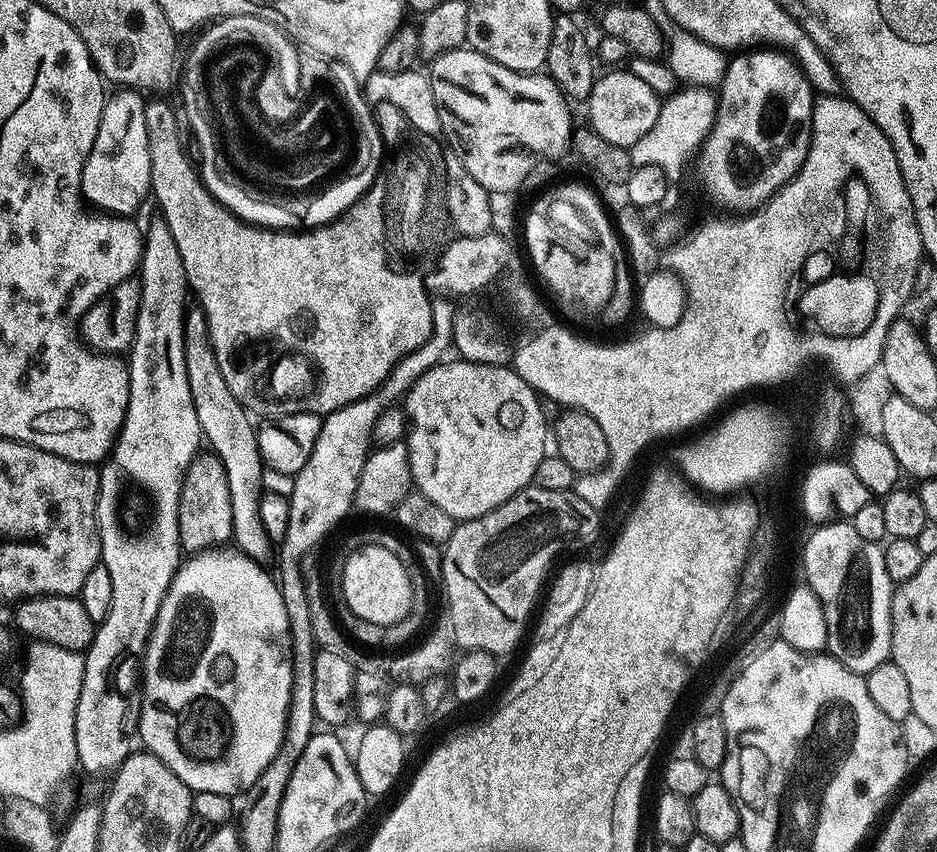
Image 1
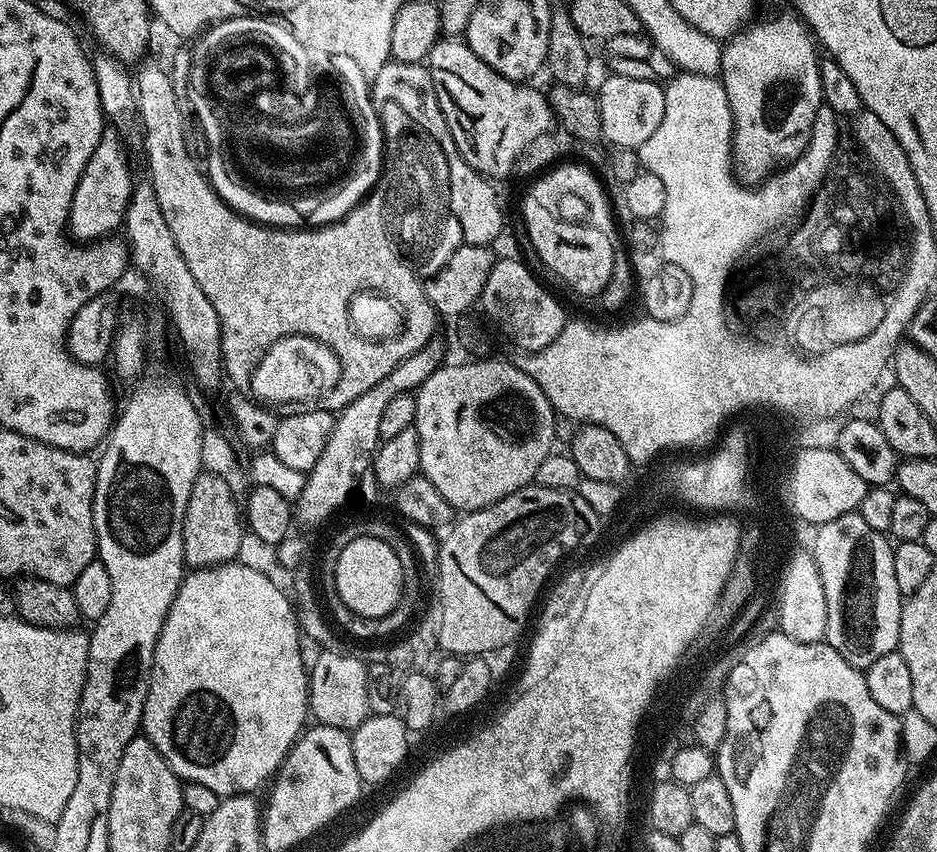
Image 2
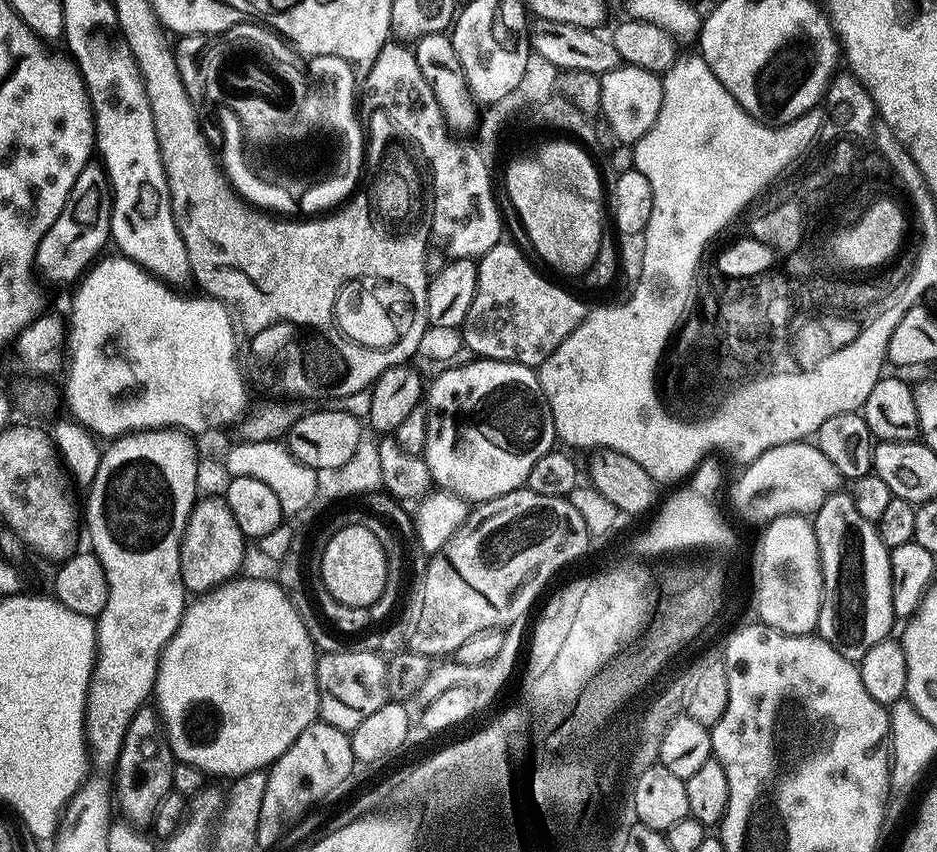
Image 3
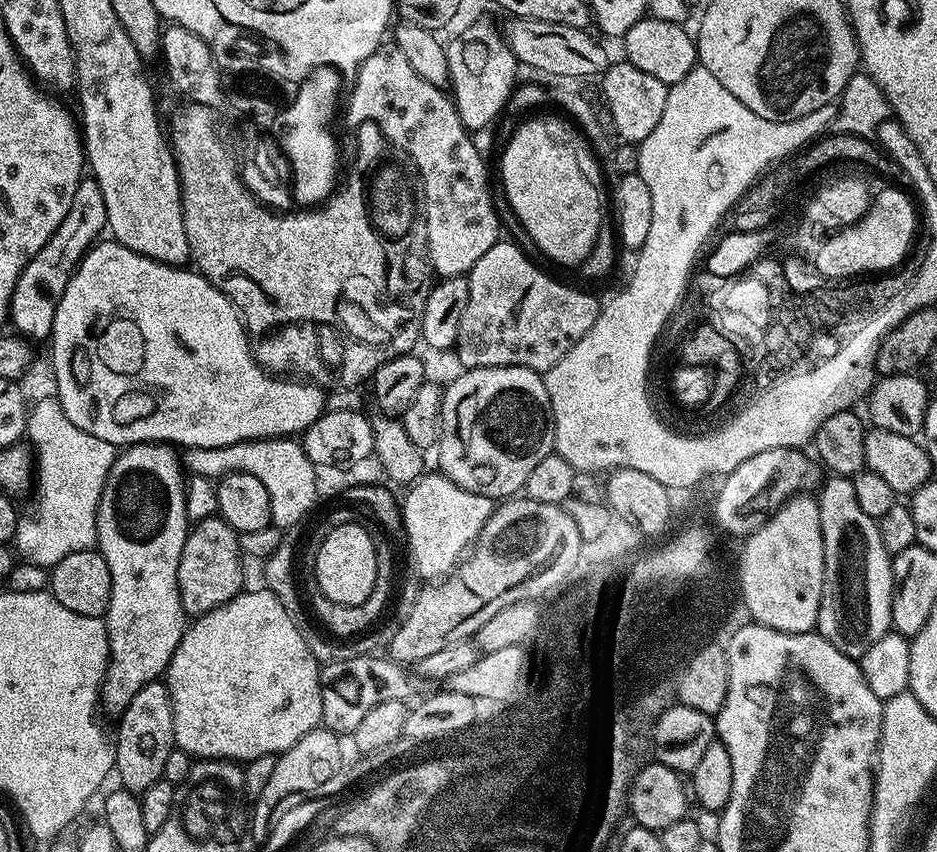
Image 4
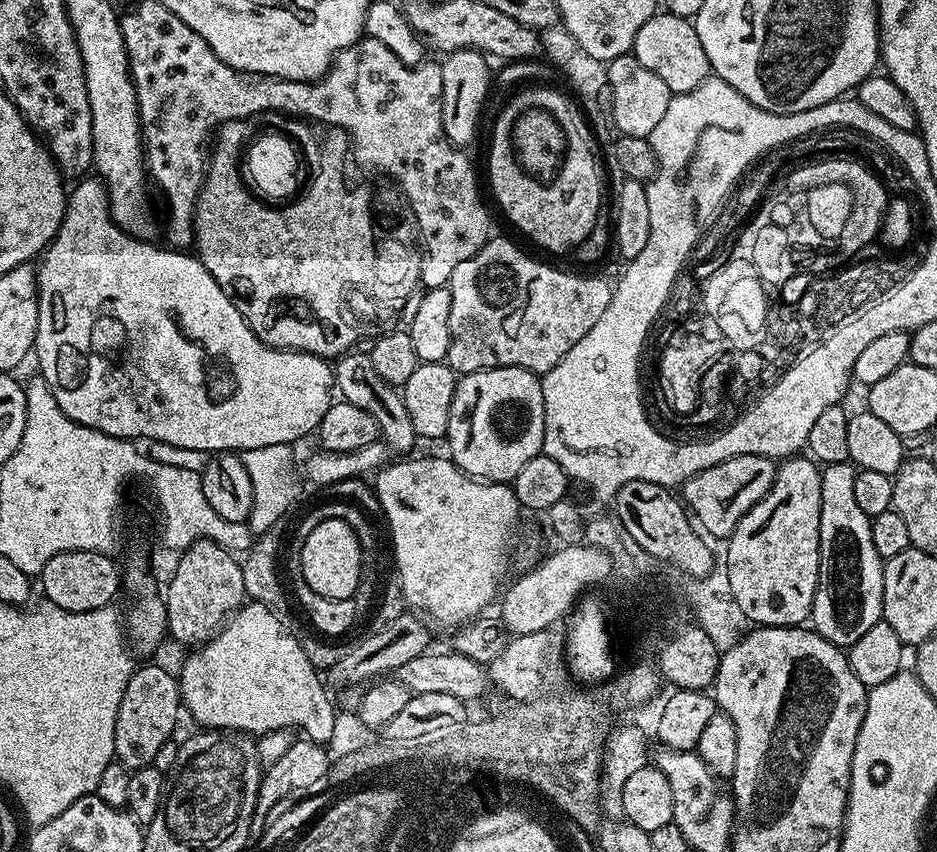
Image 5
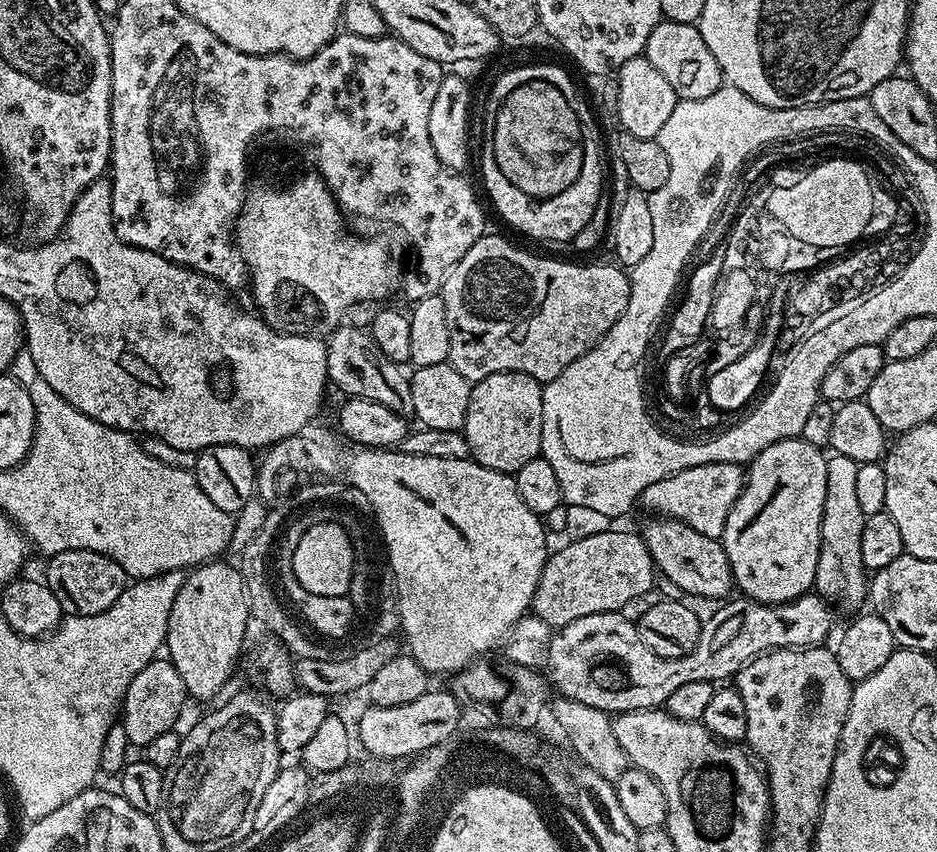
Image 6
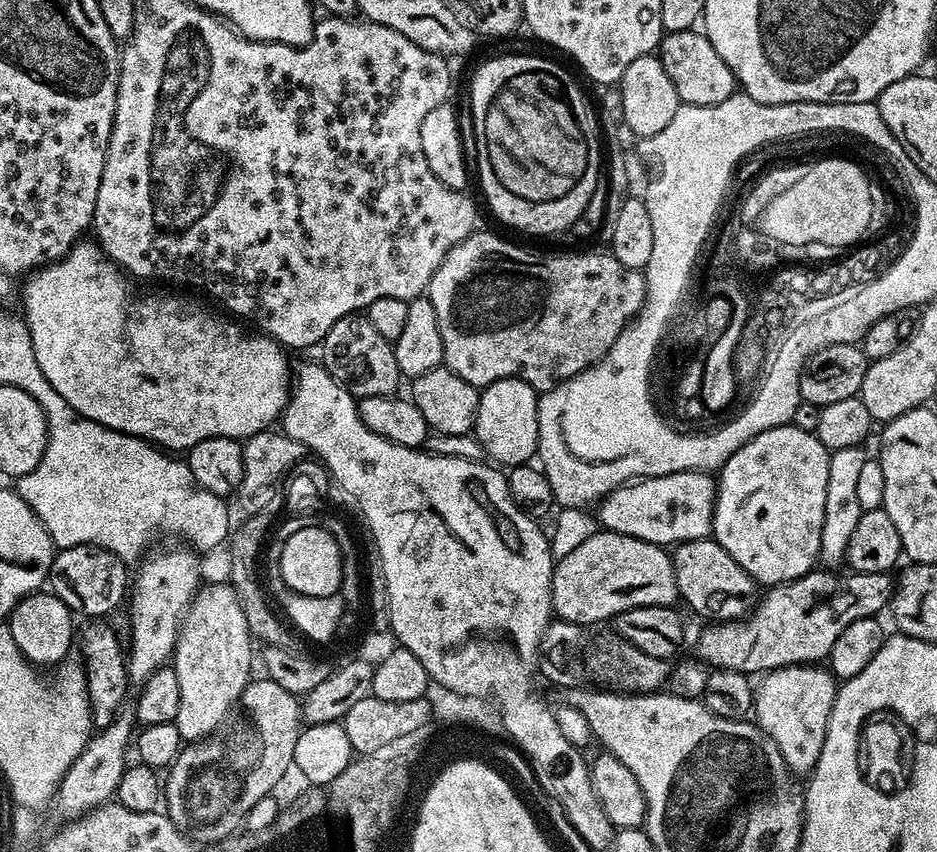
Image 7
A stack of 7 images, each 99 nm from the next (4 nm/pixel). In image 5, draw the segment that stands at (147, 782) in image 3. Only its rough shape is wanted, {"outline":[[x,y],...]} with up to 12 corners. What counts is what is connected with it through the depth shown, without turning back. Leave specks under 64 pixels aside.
{"outline":[[137,667],[114,726],[115,759],[152,766],[173,739],[179,679]]}

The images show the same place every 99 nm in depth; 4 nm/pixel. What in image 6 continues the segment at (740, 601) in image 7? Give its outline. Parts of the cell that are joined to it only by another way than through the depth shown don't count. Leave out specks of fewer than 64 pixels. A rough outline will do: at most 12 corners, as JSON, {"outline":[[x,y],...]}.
{"outline":[[648,519],[644,545],[685,597],[733,591],[720,540]]}

